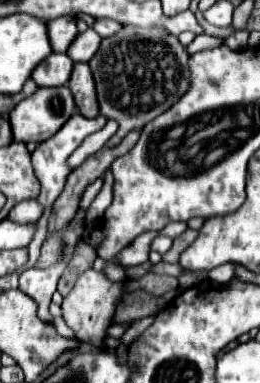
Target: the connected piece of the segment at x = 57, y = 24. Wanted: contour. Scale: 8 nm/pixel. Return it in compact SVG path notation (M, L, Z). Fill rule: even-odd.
M59 17L47 21L47 35L51 49L55 53L65 53L71 41L77 37L77 27L75 27L75 17Z

